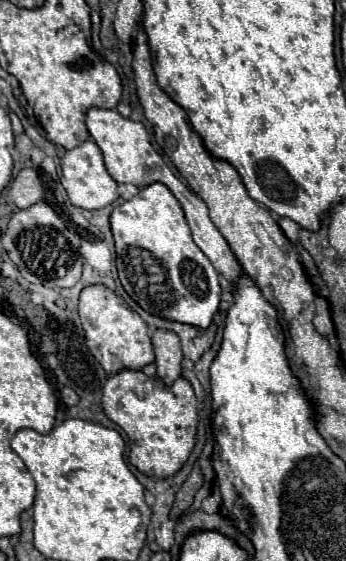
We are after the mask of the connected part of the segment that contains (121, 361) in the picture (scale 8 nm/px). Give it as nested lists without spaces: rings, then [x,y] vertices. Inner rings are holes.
[[[86,286],[80,294],[78,314],[84,328],[84,338],[90,354],[106,370],[106,374],[118,374],[122,370],[142,370],[154,362],[152,341],[146,322],[128,308],[128,304],[118,298],[106,286]]]

